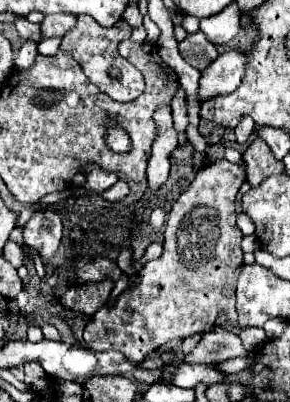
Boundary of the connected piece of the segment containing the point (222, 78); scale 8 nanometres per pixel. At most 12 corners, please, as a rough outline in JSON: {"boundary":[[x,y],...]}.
{"boundary":[[222,53],[200,77],[200,101],[232,93],[246,53]]}

